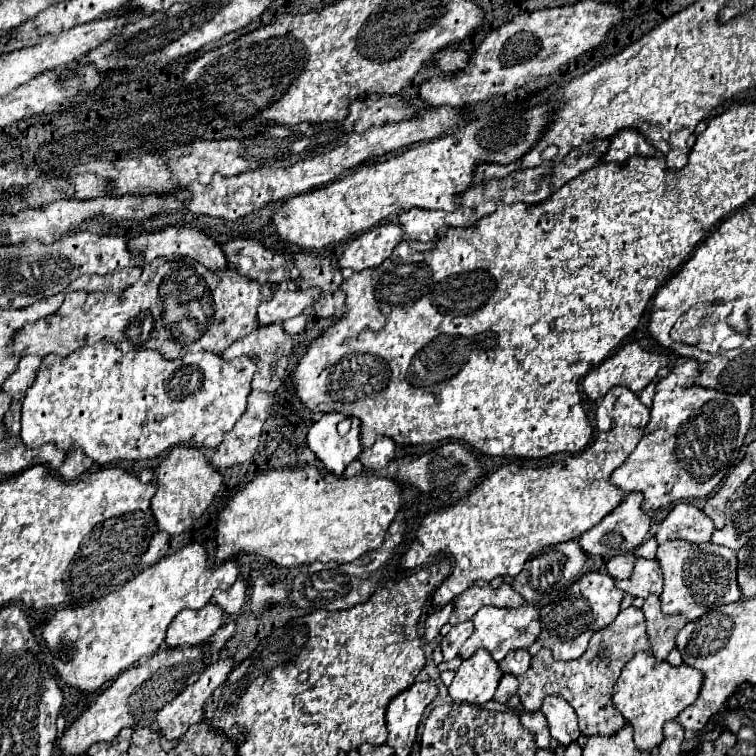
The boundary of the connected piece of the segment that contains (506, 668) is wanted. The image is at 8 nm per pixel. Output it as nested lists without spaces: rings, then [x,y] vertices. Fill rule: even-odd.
[[[518,649],[518,651],[512,651],[510,655],[506,655],[506,659],[502,659],[502,663],[498,663],[498,665],[504,673],[524,675],[530,667],[530,661],[532,661],[530,653],[526,649]]]

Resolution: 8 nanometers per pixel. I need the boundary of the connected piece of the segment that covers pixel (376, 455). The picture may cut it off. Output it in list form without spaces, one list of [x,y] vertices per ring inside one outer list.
[[[378,437],[376,443],[370,449],[364,449],[360,453],[360,461],[366,469],[378,471],[388,467],[390,461],[396,459],[396,445],[390,437]]]

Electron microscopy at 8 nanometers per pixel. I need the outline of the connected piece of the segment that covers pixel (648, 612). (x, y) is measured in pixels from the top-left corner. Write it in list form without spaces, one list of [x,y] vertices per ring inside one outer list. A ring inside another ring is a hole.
[[[650,595],[644,601],[644,617],[648,625],[648,639],[652,643],[652,655],[656,659],[666,659],[666,655],[674,649],[674,635],[688,623],[684,615],[664,615],[660,611],[660,597]]]

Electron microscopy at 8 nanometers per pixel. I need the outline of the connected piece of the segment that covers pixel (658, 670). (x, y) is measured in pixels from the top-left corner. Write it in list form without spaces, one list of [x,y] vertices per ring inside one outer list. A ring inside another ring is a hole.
[[[638,653],[632,661],[626,663],[622,669],[622,675],[618,677],[612,693],[614,707],[622,713],[624,721],[632,725],[634,729],[634,743],[640,751],[652,751],[660,747],[664,741],[664,723],[672,721],[684,711],[688,705],[692,705],[698,697],[702,673],[694,671],[692,667],[680,665],[672,667],[666,661],[658,663],[650,653]]]

